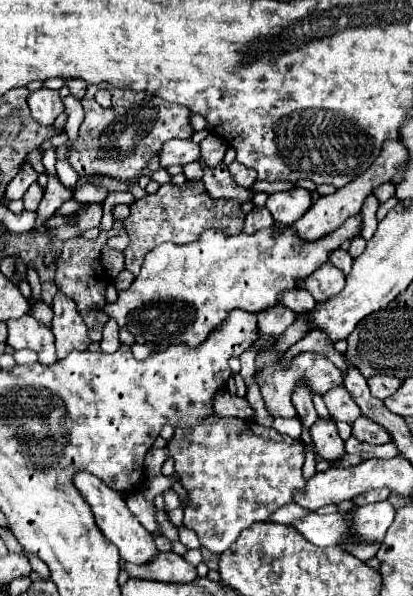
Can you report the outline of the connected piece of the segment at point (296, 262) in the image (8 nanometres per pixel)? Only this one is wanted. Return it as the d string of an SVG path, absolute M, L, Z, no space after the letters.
M349 218L341 228L317 242L301 242L289 228L273 238L271 228L257 234L225 236L219 230L205 230L195 242L177 246L161 244L149 252L141 274L127 290L119 292L115 302L97 310L115 318L119 328L129 330L133 336L143 336L147 342L173 346L185 342L189 346L201 344L211 330L215 330L229 310L241 308L259 312L279 302L283 292L297 288L303 276L313 268L327 262L331 250L339 248L343 240L351 240L361 230L361 218Z

